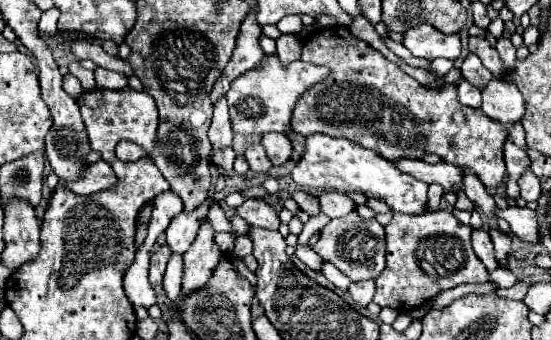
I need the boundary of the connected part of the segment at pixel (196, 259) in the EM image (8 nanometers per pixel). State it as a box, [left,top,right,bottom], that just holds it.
[182,221,224,295]

